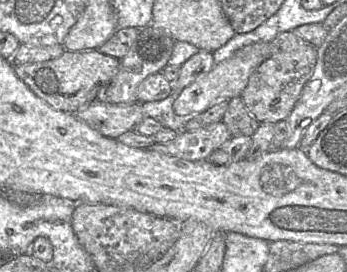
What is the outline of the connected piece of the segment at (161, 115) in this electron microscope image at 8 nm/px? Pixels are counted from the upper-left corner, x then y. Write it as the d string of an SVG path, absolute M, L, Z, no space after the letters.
M175 83L172 86L172 93L167 98L160 101L144 102L140 105L146 117L155 119L164 128L169 128L180 133L185 131L184 128L190 116L179 116L175 114L173 103L181 91L175 88Z

